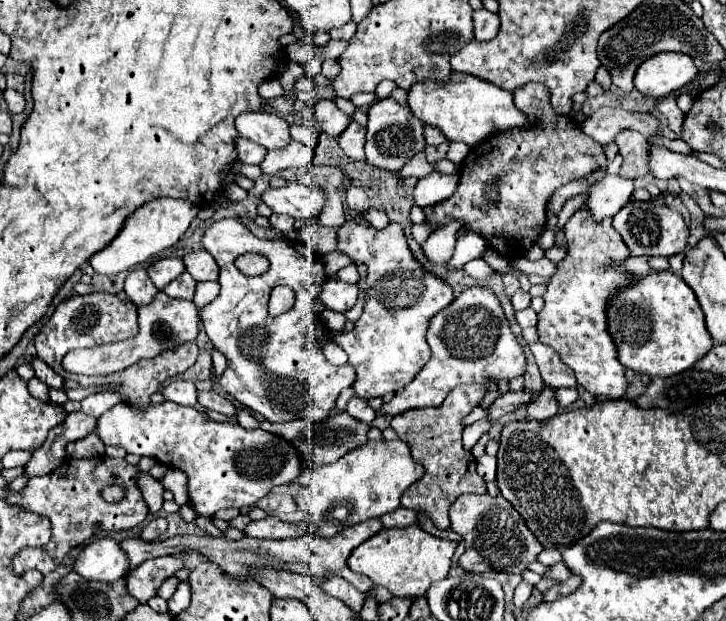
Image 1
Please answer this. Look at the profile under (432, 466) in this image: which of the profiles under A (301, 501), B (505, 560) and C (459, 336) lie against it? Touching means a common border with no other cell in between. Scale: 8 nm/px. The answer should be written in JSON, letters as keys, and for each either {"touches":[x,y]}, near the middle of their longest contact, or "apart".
{"A":{"touches":[414,461]},"B":{"touches":[456,499]},"C":{"touches":[441,403]}}

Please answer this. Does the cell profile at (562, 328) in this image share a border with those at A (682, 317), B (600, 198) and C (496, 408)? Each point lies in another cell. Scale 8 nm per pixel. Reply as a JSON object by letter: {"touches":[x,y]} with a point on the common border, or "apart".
{"A":{"touches":[608,326]},"B":{"touches":[593,219]},"C":"apart"}

